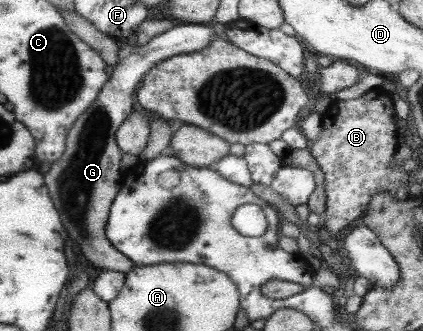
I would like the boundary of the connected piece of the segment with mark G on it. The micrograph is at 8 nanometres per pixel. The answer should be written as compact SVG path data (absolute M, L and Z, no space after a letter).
M180 24L153 36L144 46L130 46L125 42L118 45L117 61L109 70L108 80L100 89L96 101L78 116L65 140L65 149L61 157L51 164L48 173L43 174L53 207L58 212L61 225L72 244L78 246L90 266L100 270L115 270L126 274L133 264L116 250L105 237L105 226L112 199L119 191L121 175L119 170L122 151L115 141L116 129L133 110L135 91L142 77L161 60L179 54L198 52L211 43L213 36L222 28L210 28L206 25Z

